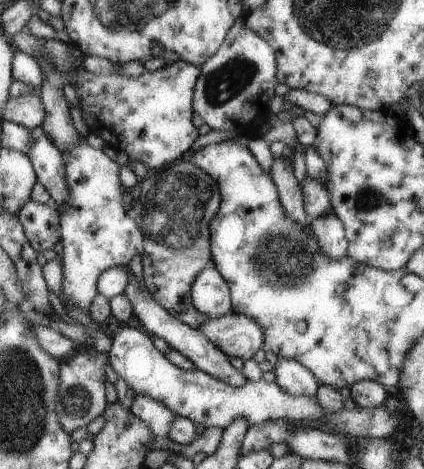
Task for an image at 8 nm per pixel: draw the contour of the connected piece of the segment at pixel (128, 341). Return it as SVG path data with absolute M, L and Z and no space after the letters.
M127 325L116 330L115 335L110 339L111 345L107 352L109 364L115 374L125 380L134 394L151 396L153 400L159 400L163 406L167 406L173 414L188 418L203 428L217 427L223 430L227 424L231 424L237 418L241 420L245 418L248 426L253 426L265 420L309 422L309 420L319 420L323 414L326 414L326 410L317 406L314 396L291 396L283 392L273 381L246 380L243 386L231 388L229 384L223 384L200 370L183 372L175 368L161 355L161 352L155 349L149 335Z

